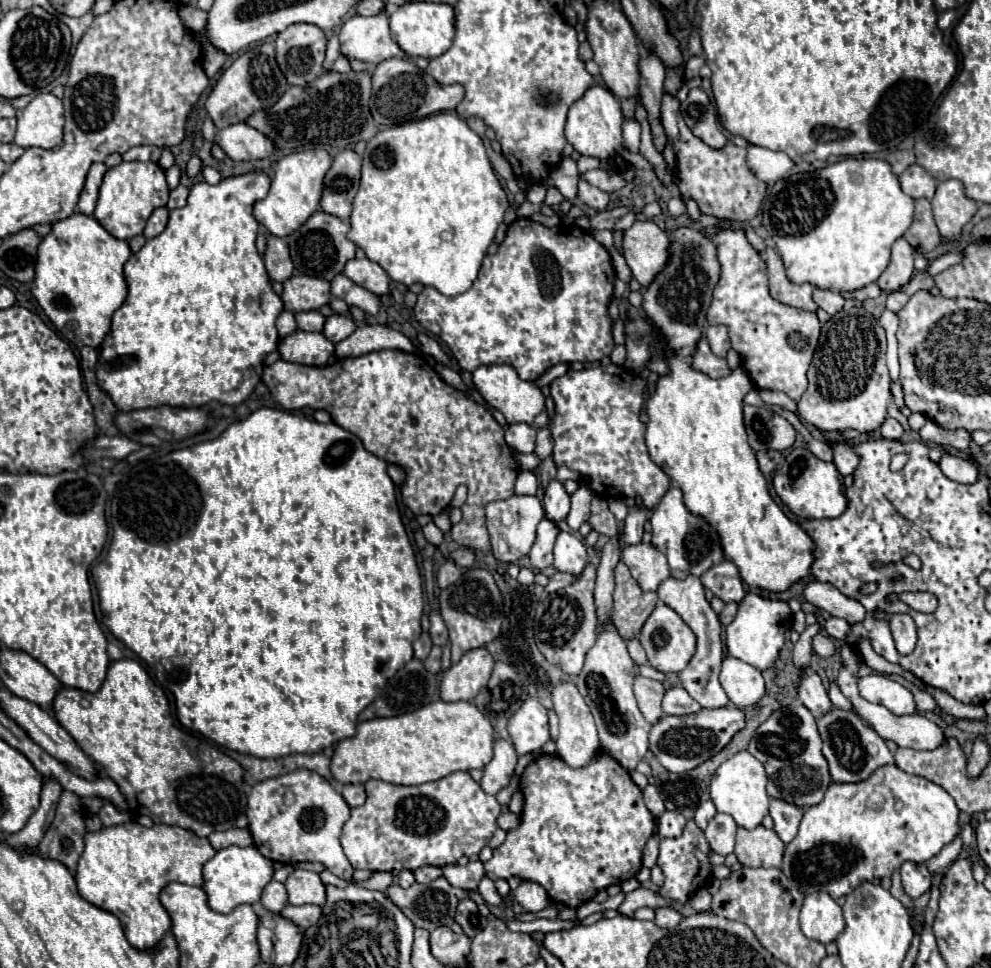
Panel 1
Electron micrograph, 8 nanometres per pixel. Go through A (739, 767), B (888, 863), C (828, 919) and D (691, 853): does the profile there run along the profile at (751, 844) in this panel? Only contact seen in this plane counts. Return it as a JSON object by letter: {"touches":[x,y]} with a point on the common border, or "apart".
{"A":{"touches":[749,829]},"B":{"touches":[782,856]},"C":"apart","D":"apart"}

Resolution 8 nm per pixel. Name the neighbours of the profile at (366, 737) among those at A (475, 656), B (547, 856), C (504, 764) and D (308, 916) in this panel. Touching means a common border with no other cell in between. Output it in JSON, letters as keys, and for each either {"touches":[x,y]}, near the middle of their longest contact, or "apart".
{"A":{"touches":[454,701]},"B":"apart","C":{"touches":[492,754]},"D":"apart"}

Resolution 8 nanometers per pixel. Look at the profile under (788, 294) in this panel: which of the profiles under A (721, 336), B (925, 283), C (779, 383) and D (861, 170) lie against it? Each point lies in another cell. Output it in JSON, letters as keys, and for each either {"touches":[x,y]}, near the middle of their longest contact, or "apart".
{"A":"apart","B":"apart","C":{"touches":[777,299]},"D":{"touches":[786,273]}}

